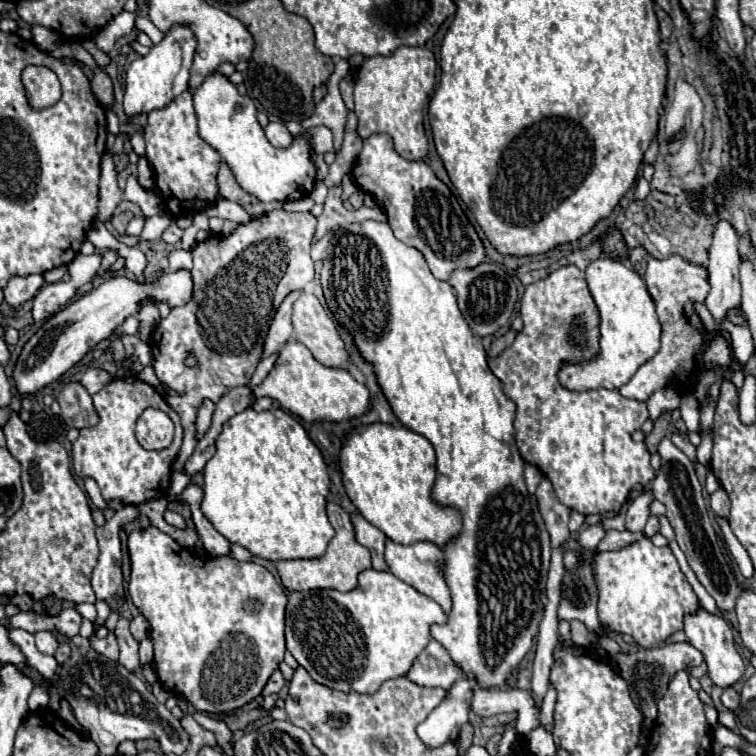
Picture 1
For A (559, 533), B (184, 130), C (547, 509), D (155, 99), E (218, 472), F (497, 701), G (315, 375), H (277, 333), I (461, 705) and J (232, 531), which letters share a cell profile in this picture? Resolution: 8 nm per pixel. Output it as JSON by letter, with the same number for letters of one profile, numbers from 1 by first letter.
{"A":1,"B":2,"C":1,"D":3,"E":4,"F":5,"G":6,"H":7,"I":8,"J":4}

